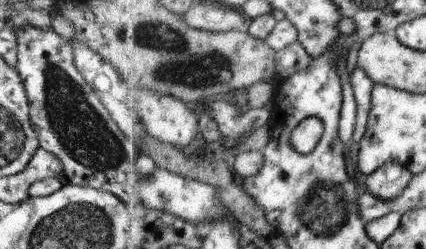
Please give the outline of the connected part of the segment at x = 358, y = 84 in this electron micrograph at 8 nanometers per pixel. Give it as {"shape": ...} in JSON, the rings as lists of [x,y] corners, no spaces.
{"shape":[[[359,65],[351,74],[352,87],[354,87],[356,103],[358,103],[358,123],[356,123],[356,133],[352,138],[355,142],[360,143],[367,130],[372,108],[372,90],[375,83]]]}

